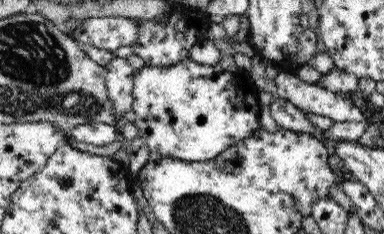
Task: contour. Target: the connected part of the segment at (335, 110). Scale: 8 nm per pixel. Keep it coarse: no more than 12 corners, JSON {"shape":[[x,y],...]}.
{"shape":[[282,71],[276,96],[334,122],[367,121],[353,101]]}

